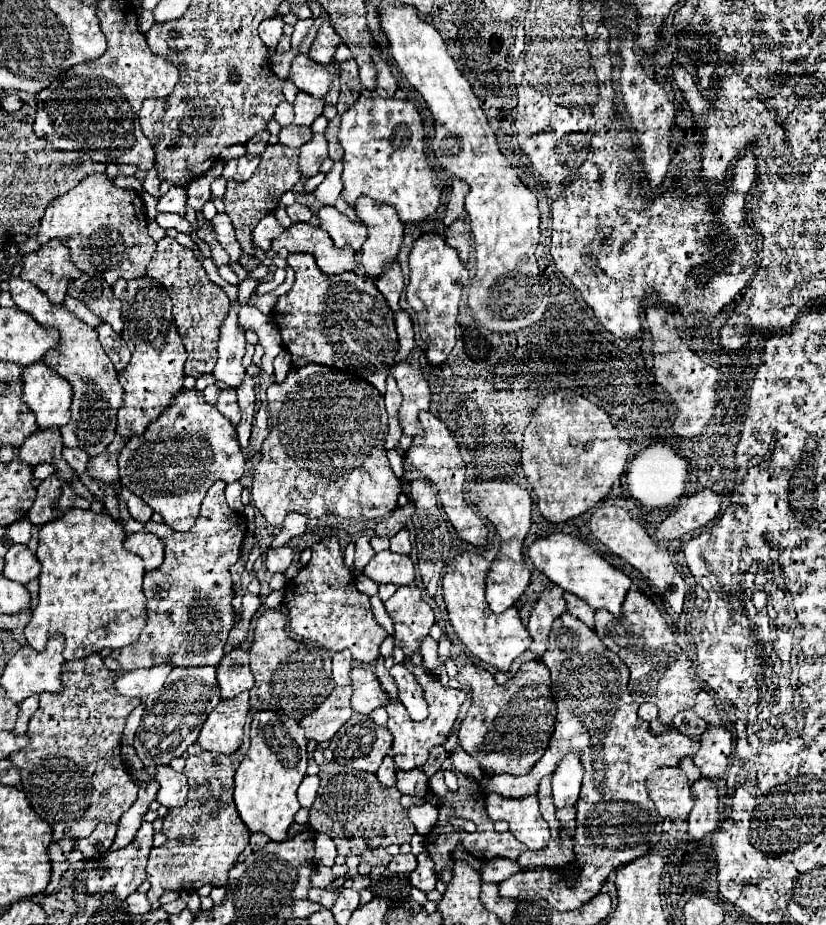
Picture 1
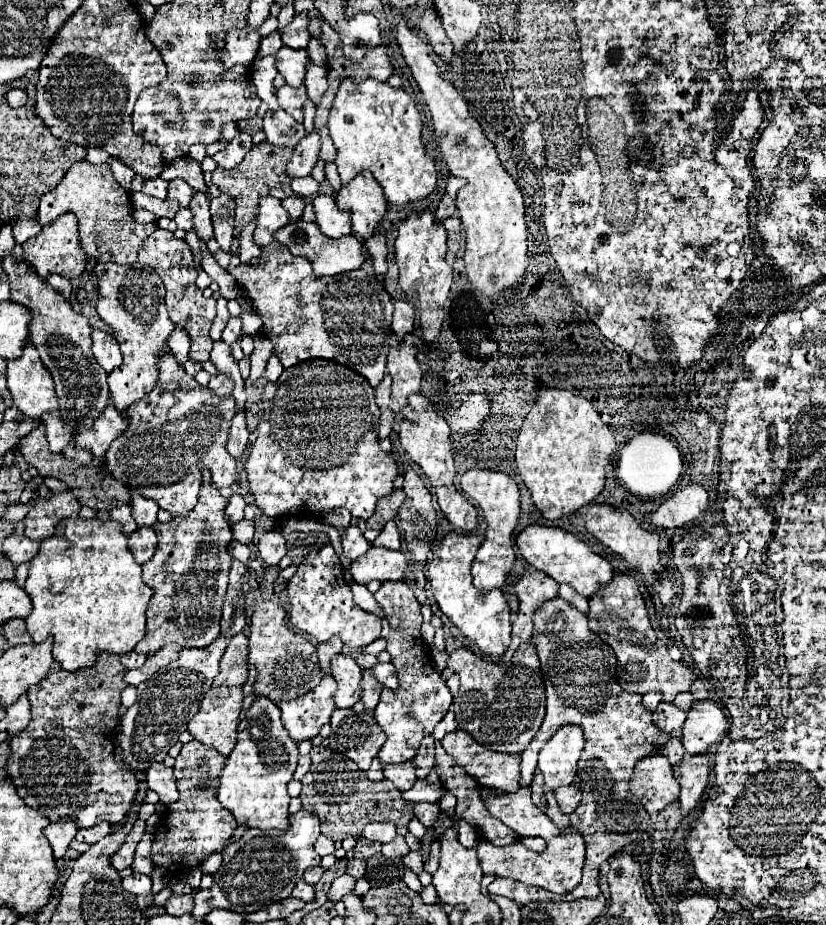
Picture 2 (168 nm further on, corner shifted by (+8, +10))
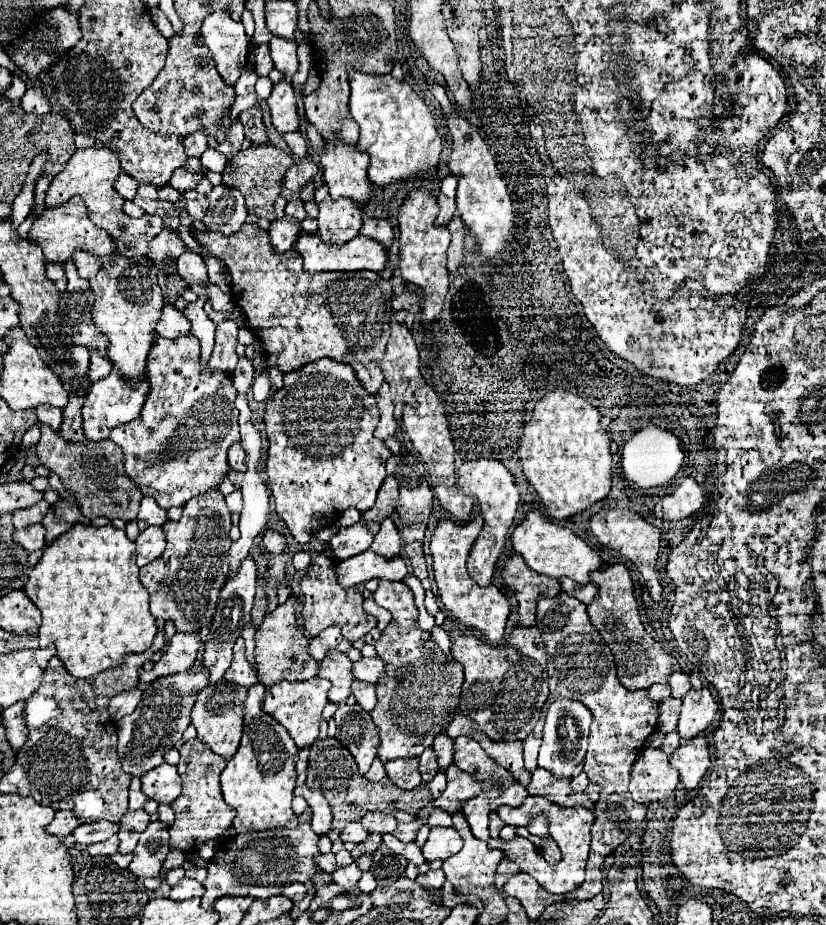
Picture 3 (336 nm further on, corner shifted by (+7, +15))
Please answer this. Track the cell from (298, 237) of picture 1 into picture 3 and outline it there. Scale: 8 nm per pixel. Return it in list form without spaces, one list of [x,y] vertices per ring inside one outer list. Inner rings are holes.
[[[301,232],[293,248],[303,256],[303,268],[307,268],[309,272],[319,272],[319,270],[373,270],[373,272],[381,272],[387,262],[387,250],[379,242],[365,238],[365,236],[355,236],[355,240],[349,240],[343,246],[333,246],[333,244],[325,244],[317,234]]]

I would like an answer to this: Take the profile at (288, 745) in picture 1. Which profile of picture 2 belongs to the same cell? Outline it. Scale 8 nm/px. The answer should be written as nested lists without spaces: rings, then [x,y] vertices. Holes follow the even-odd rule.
[[[256,697],[244,719],[238,723],[238,743],[226,759],[218,787],[218,801],[236,817],[238,825],[286,831],[290,827],[290,795],[286,787],[292,781],[296,763],[298,745],[294,745],[286,733],[278,707],[268,697]]]

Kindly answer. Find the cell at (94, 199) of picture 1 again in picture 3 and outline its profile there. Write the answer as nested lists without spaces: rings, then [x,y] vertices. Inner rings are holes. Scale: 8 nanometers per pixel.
[[[93,146],[93,148],[77,150],[71,156],[69,164],[65,166],[65,170],[59,172],[51,180],[51,186],[49,186],[47,196],[45,196],[45,204],[47,204],[47,208],[55,208],[55,206],[65,204],[73,196],[81,196],[83,202],[85,202],[85,206],[87,206],[87,210],[89,210],[91,222],[99,224],[101,228],[105,228],[111,234],[111,238],[113,238],[115,248],[117,248],[119,254],[123,254],[125,258],[145,256],[151,238],[157,236],[163,230],[163,218],[149,214],[144,214],[140,218],[129,218],[123,212],[123,198],[113,188],[119,172],[121,172],[119,158],[109,148],[105,148],[105,146]]]

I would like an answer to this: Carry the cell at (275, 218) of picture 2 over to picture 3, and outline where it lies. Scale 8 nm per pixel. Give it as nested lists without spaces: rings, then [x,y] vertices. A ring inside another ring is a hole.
[[[283,216],[283,218],[277,218],[271,222],[269,226],[269,236],[271,236],[271,246],[277,250],[277,252],[285,252],[285,250],[291,250],[297,236],[301,232],[301,226],[299,226],[299,220],[291,218],[291,216]]]

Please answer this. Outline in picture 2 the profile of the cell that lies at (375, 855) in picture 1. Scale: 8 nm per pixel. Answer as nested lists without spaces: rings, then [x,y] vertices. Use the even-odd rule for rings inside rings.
[[[360,837],[352,853],[354,853],[354,857],[358,857],[358,859],[364,859],[364,861],[366,861],[368,857],[372,857],[372,855],[379,853],[381,848],[382,845],[380,843],[374,843],[374,841],[368,841],[368,839]]]

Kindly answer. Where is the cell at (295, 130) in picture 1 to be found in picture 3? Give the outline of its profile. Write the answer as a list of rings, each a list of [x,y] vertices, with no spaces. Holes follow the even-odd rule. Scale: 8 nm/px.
[[[297,130],[297,132],[285,132],[285,134],[281,134],[283,136],[283,140],[287,142],[287,146],[289,146],[289,150],[295,154],[295,156],[299,156],[299,158],[303,158],[303,156],[307,156],[307,142],[305,142],[305,138],[303,138],[303,134]]]

